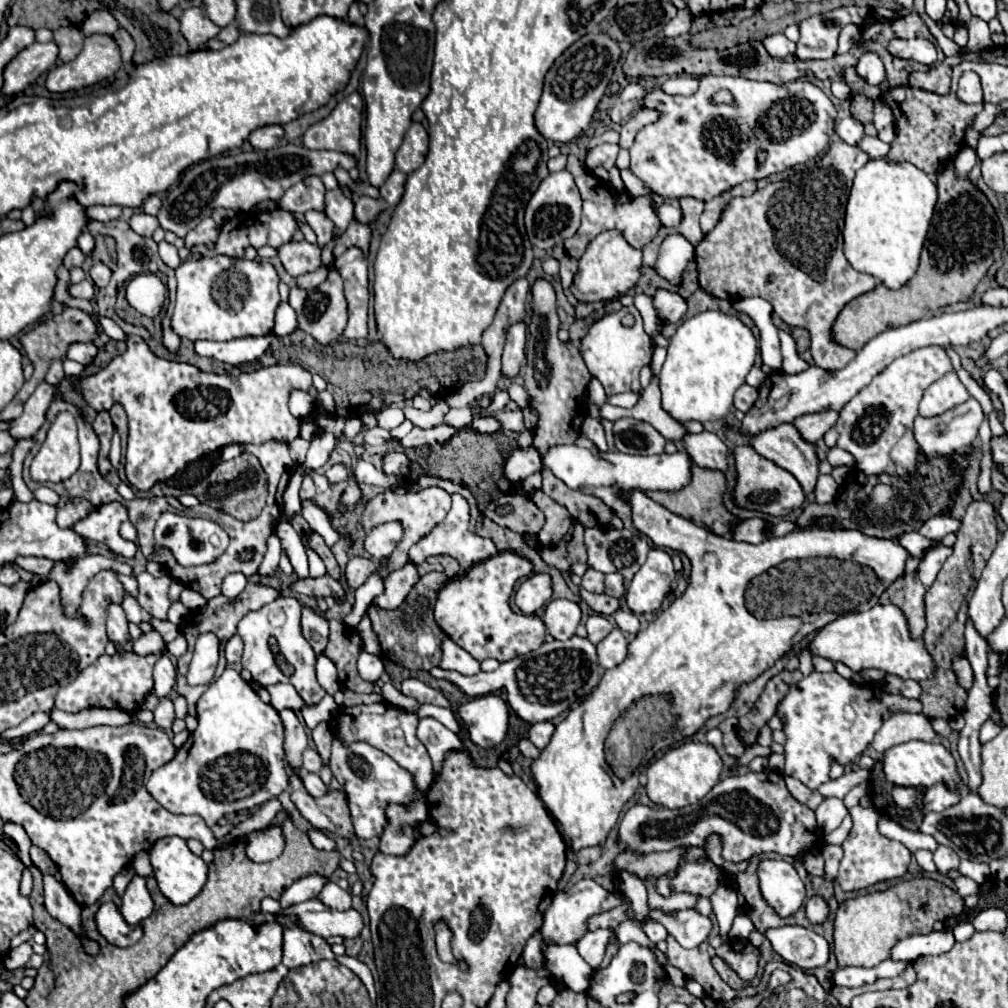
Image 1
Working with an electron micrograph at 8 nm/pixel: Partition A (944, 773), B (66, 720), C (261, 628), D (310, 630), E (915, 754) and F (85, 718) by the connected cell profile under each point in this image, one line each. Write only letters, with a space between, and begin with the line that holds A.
A E
B F
C
D

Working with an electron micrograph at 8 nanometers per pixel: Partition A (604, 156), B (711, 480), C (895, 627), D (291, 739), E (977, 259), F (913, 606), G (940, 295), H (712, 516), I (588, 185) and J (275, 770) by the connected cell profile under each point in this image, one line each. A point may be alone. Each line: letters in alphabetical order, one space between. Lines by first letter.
A
B H
C
D
E G
F
I
J

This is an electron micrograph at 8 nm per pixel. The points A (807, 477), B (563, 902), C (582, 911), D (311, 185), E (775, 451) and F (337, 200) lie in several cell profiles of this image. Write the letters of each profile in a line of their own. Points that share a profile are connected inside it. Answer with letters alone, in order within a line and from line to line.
A E
B C
D
F

